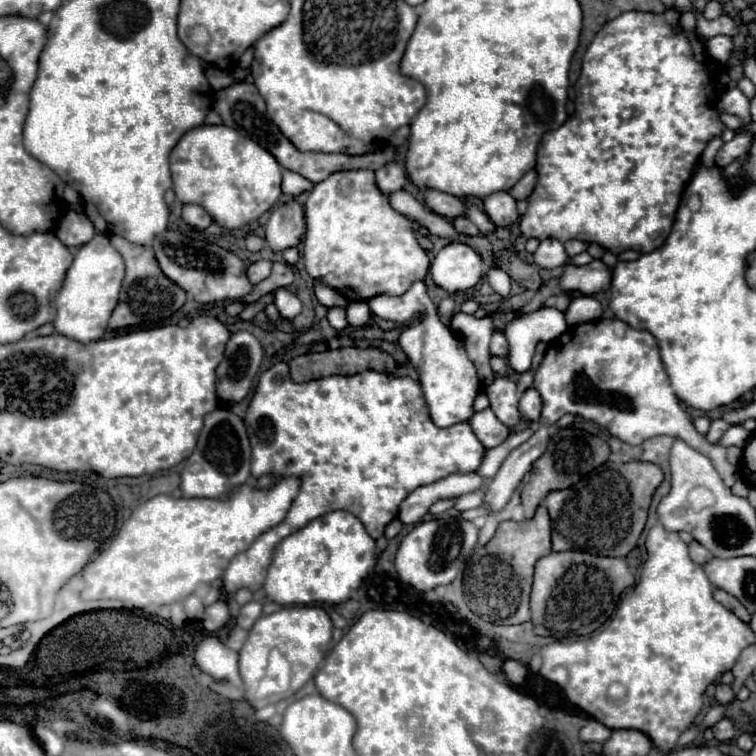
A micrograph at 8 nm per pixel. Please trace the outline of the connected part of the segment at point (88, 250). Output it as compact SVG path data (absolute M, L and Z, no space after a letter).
M98 233L94 235L92 241L80 247L80 251L74 257L72 267L66 273L62 291L58 293L56 299L56 319L54 319L54 329L60 335L78 339L80 343L90 343L102 339L108 319L118 303L120 287L124 281L124 259L122 255L110 245L108 237Z

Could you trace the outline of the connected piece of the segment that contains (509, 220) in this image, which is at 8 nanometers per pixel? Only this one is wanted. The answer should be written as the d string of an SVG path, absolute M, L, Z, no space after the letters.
M506 191L488 195L484 199L484 209L486 209L488 217L494 221L494 225L496 227L502 227L502 229L512 227L520 219L516 199L510 193L506 193Z

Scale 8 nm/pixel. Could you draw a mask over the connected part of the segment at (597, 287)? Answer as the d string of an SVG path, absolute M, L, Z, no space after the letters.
M598 259L584 267L566 263L558 285L562 291L580 291L584 295L594 295L610 285L610 271Z

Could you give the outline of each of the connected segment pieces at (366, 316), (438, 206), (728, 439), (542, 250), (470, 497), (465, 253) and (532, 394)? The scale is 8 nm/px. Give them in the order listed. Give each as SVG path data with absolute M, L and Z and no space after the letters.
M350 303L346 307L346 319L352 327L364 327L370 321L370 309L366 303Z
M424 191L424 195L426 195L426 205L434 213L438 213L446 219L456 219L466 213L466 203L458 197L452 197L452 195L446 195L440 191Z
M732 425L728 431L724 431L724 435L720 437L720 445L722 447L730 447L730 445L736 445L736 447L744 447L748 443L748 437L750 433L742 427L742 425Z
M544 239L534 253L534 263L542 269L556 269L568 261L564 245L558 239Z
M486 481L486 485L482 485L478 491L472 491L472 493L462 495L462 497L456 501L456 509L466 511L466 509L474 509L474 507L482 505L482 499L484 499L486 489L488 489L488 481Z
M450 243L436 255L430 265L430 275L434 283L448 293L464 291L480 283L482 279L482 259L476 251L464 243Z
M534 387L526 389L522 399L520 399L520 413L522 413L522 417L528 419L528 421L538 421L540 419L540 411L542 411L540 393Z

